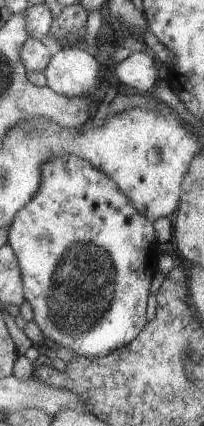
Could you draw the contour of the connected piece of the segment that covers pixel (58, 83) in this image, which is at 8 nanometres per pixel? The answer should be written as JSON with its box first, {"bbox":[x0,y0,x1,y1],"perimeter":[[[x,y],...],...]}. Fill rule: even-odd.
{"bbox":[44,47,104,97],"perimeter":[[[64,47],[51,55],[44,67],[46,86],[65,97],[82,97],[102,84],[104,68],[96,56],[78,47]]]}

